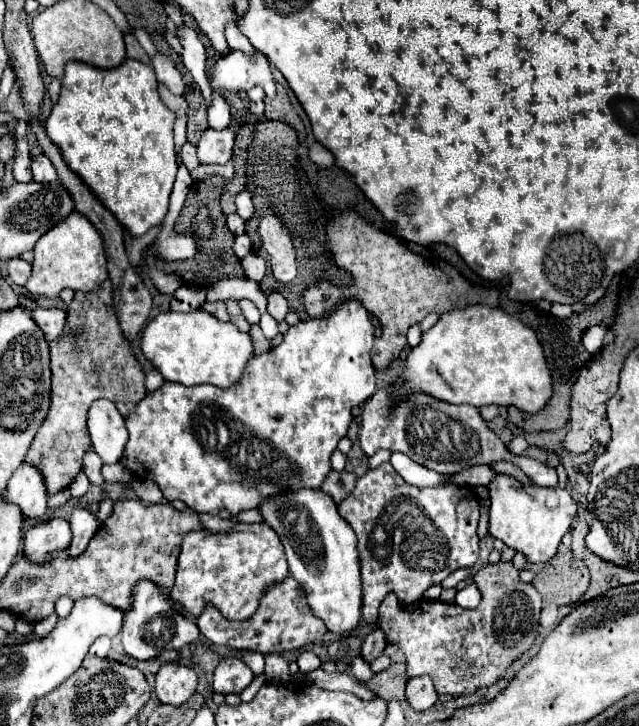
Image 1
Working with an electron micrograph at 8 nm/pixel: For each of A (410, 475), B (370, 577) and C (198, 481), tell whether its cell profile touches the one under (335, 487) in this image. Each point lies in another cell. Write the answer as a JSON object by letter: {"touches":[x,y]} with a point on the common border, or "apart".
{"A":"apart","B":{"touches":[352,492]},"C":{"touches":[324,478]}}

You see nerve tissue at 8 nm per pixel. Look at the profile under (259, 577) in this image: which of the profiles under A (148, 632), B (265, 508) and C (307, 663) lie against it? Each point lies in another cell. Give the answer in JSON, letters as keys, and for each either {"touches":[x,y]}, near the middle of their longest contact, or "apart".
{"A":{"touches":[171,596]},"B":{"touches":[280,542]},"C":"apart"}

